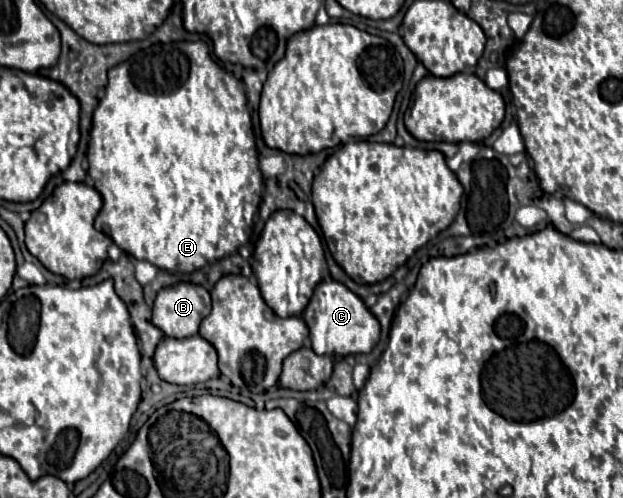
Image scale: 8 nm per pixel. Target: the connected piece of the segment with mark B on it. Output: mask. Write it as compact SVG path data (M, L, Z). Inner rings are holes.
M176 284L158 292L152 308L152 324L170 338L196 336L210 308L210 294L204 286Z

